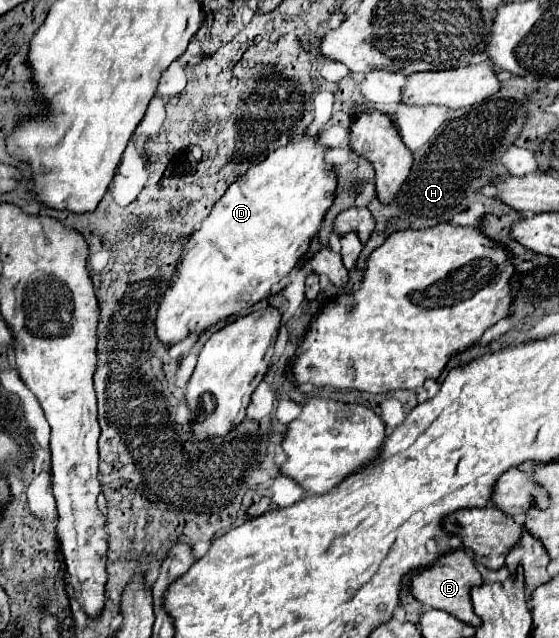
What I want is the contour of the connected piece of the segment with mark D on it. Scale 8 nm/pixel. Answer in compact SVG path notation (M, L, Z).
M301 135L301 139L287 143L283 149L275 149L263 161L247 169L243 177L225 191L225 195L213 205L209 217L189 237L177 267L177 279L167 289L159 305L159 321L155 319L157 337L165 345L175 345L189 335L189 331L205 331L217 321L243 313L263 297L271 293L271 287L279 283L309 251L313 237L321 231L327 209L333 205L337 189L337 173L323 159L327 147L321 145L315 135Z

